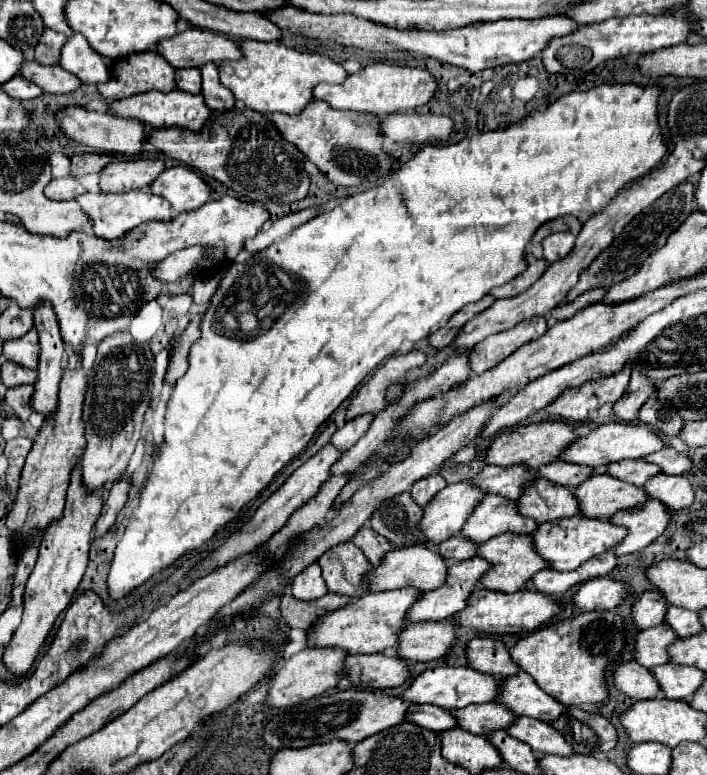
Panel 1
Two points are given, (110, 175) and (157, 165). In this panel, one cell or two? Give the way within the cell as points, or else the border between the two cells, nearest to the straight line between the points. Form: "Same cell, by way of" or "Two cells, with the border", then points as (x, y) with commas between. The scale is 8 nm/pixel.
Same cell, by way of (133, 170)

